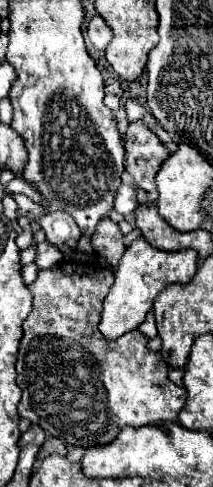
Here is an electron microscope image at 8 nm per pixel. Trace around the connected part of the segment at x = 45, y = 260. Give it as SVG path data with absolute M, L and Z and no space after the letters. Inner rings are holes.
M49 242L37 244L37 256L35 256L37 268L51 268L51 266L55 266L61 260L63 260L63 254L59 252L59 248L55 248Z

